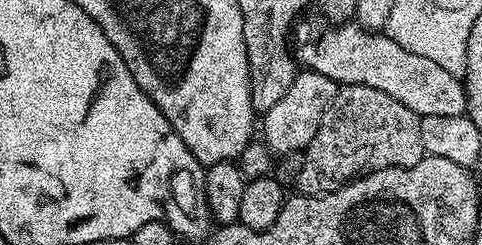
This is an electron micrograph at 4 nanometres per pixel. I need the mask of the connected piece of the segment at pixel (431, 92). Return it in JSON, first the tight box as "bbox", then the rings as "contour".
{"bbox":[295,22,466,117],"contour":[[[356,22],[328,27],[295,48],[298,65],[331,78],[339,86],[366,84],[371,86],[371,90],[383,90],[383,94],[399,98],[407,110],[419,117],[466,115],[464,83],[443,70],[443,66],[431,62],[431,58],[411,54],[411,50],[403,50],[403,46],[399,46],[399,42],[392,40],[384,31],[363,28]]]}

